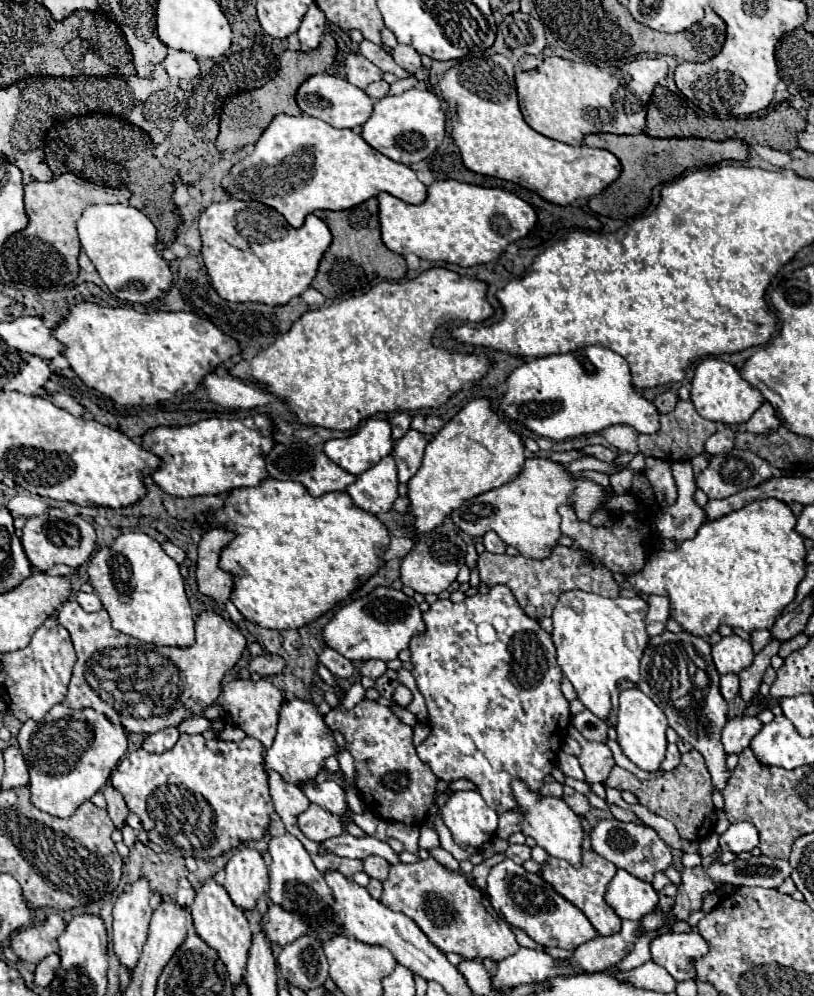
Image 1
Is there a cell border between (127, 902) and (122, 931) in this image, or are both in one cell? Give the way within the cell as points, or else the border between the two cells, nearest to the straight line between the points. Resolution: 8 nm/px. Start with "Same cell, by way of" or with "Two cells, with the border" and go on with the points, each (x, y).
Same cell, by way of (124, 917)

